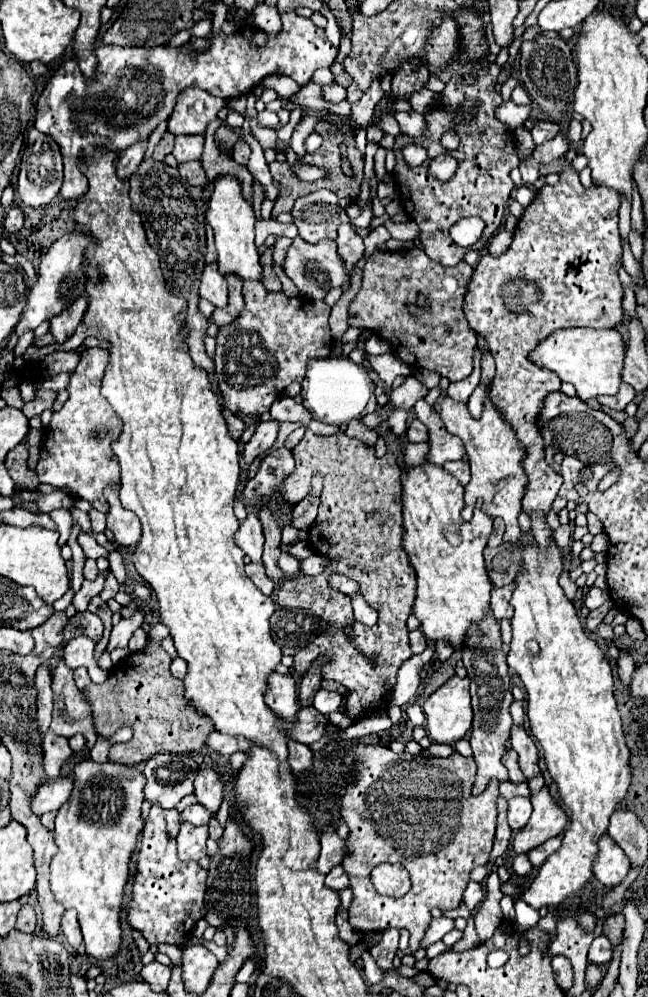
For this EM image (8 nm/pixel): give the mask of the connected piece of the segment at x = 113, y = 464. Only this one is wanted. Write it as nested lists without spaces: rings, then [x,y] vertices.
[[[90,348],[82,352],[80,364],[70,376],[68,400],[54,412],[46,428],[46,440],[40,452],[36,474],[40,482],[68,488],[78,498],[88,500],[96,510],[108,514],[110,506],[104,498],[104,488],[120,486],[120,468],[110,444],[120,434],[120,422],[106,398],[100,394],[102,376],[108,368],[108,352],[104,348]]]

